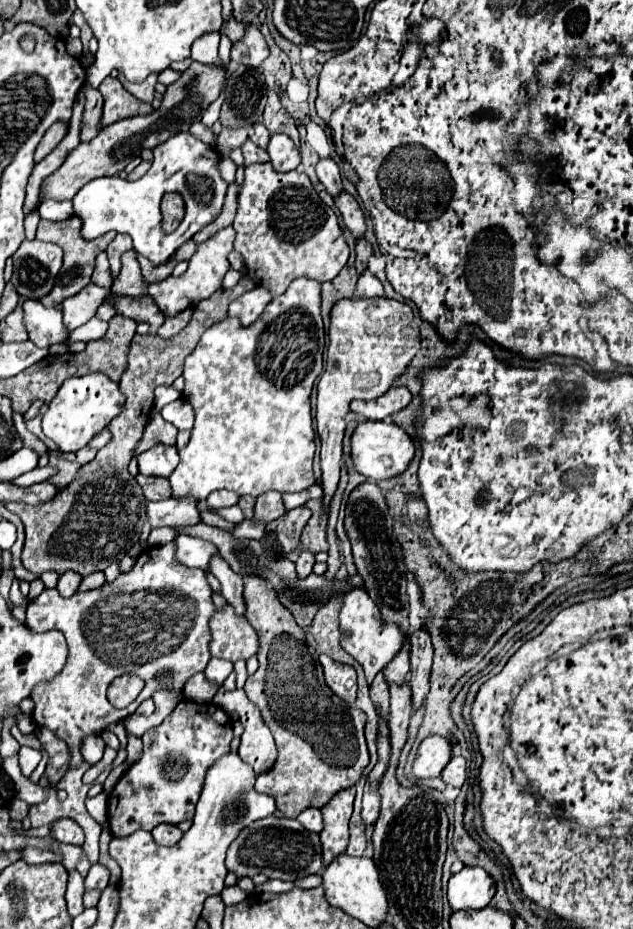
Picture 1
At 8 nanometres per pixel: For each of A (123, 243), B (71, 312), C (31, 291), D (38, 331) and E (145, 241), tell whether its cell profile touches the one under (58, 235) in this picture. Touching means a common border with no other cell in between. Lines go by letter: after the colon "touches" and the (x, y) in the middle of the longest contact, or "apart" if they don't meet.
A: touches (111, 242)
B: touches (75, 294)
C: touches (61, 264)
D: touches (47, 306)
E: touches (93, 238)

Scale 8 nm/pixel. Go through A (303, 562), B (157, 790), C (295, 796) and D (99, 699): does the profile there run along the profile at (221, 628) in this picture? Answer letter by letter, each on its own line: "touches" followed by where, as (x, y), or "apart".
A: apart
B: apart
C: touches (256, 631)
D: touches (209, 633)

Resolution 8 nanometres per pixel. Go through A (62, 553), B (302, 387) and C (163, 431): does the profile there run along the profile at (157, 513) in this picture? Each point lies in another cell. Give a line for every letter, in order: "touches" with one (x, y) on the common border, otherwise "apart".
A: touches (145, 512)
B: touches (189, 495)
C: apart

